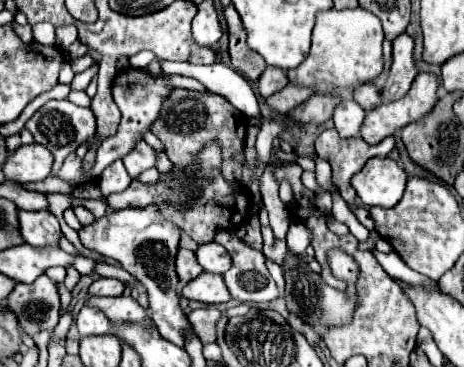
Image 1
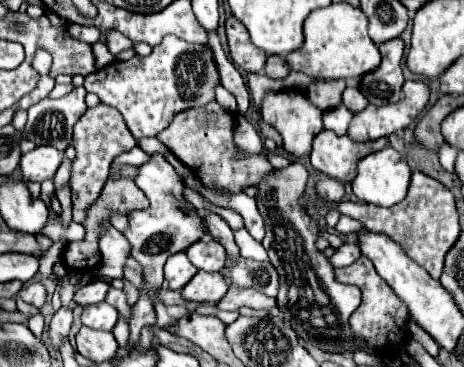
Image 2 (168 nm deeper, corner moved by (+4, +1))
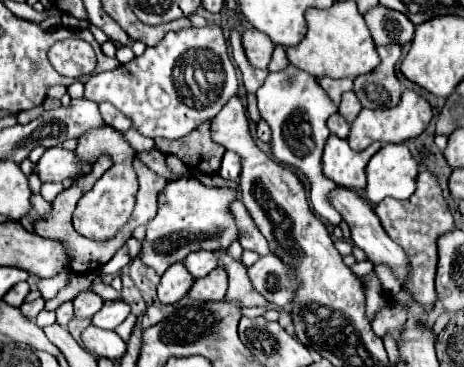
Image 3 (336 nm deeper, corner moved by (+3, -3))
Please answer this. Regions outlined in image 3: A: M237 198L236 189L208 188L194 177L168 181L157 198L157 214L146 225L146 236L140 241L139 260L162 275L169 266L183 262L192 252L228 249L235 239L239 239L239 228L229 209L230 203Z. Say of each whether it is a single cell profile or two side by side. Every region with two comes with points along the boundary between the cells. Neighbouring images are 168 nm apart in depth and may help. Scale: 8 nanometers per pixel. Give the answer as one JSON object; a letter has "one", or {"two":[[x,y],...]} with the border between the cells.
{"A":"one"}

